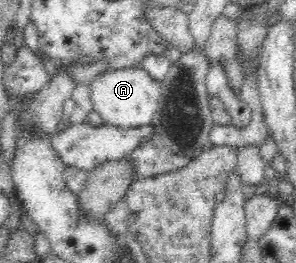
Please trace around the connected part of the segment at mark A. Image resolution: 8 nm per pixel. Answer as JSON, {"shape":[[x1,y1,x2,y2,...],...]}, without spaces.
{"shape":[[139,66,106,70,94,76,88,87,92,109,103,118,106,125,121,128,149,125,160,104,160,84]]}

